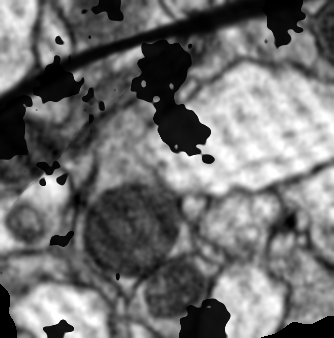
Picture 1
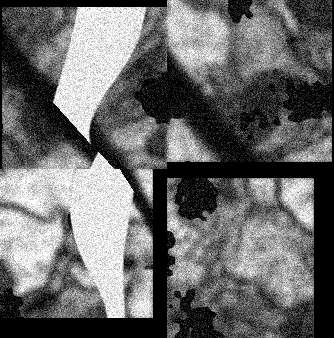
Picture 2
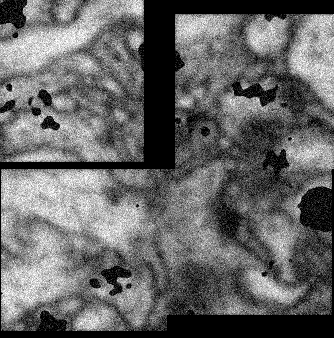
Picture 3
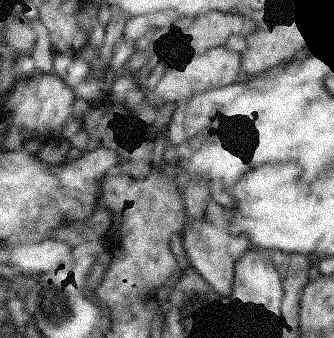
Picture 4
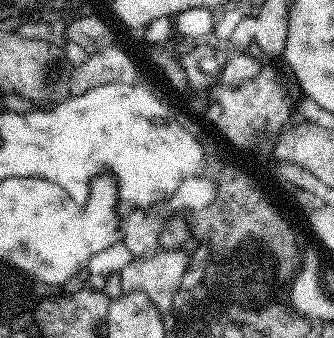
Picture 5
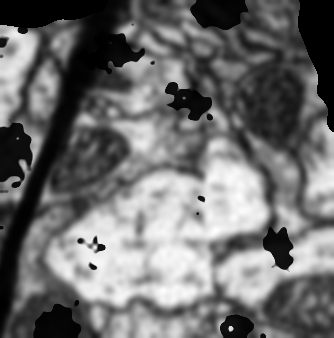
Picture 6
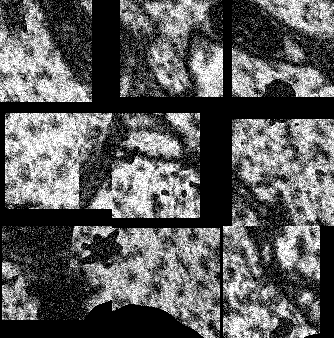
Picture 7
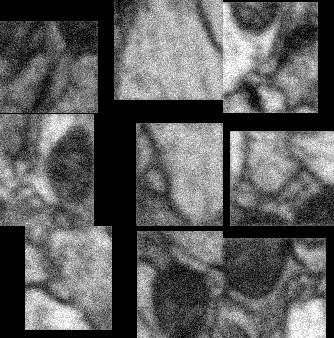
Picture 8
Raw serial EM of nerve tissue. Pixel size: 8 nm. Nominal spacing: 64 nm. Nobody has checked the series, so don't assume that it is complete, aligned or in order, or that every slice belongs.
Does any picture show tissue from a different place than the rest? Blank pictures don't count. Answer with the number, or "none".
7

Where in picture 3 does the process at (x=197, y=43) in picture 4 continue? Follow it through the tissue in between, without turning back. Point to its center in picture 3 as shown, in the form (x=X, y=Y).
(x=22, y=93)

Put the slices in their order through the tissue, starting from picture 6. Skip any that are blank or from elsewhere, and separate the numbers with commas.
6, 1, 8, 2, 5, 3, 4

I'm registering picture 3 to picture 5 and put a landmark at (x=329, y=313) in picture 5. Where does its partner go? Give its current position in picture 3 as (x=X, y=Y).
(x=288, y=301)

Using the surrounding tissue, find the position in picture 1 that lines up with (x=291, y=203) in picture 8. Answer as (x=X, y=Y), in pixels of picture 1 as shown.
(x=189, y=248)

